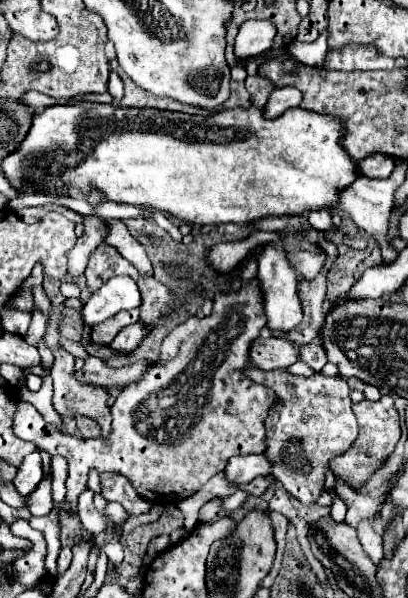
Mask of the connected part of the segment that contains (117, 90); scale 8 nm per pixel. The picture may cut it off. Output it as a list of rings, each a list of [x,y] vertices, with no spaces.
[[[111,71],[111,75],[109,75],[109,93],[113,95],[115,101],[121,101],[121,97],[123,97],[123,81],[119,79],[119,75],[115,71]]]

